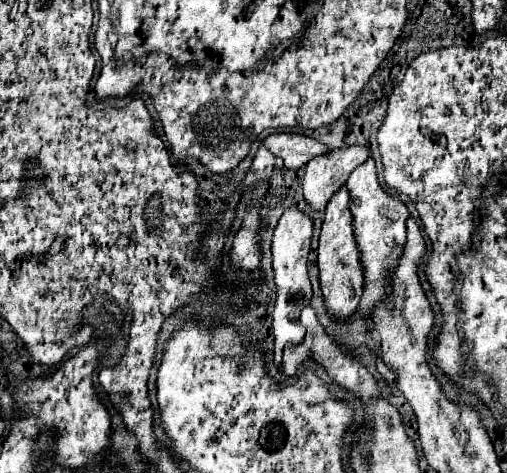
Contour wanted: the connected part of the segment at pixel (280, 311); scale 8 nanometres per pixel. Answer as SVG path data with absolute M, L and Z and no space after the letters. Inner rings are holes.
M297 207L287 209L273 233L271 253L273 253L273 271L275 271L275 285L277 285L277 301L273 311L273 337L275 337L275 367L281 371L281 349L287 343L299 345L305 337L305 327L299 323L301 309L307 307L313 299L311 281L307 273L307 255L309 255L309 243L313 233L313 221L305 213L301 213Z

